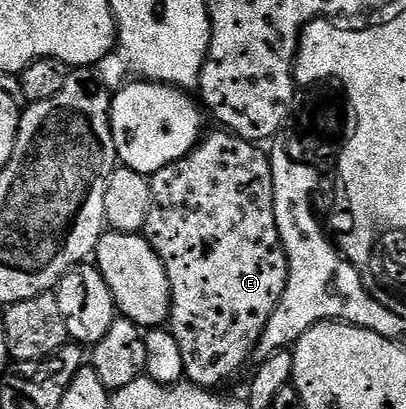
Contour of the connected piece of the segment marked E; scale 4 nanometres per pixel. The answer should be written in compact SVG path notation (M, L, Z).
M227 131L209 132L201 140L200 144L187 153L182 159L162 167L162 171L151 174L152 202L150 203L150 215L146 215L146 223L142 230L142 236L148 240L150 247L162 259L166 267L166 275L170 279L170 291L172 292L172 312L170 314L170 328L174 339L178 339L178 347L182 350L182 363L184 364L185 378L191 384L199 385L201 389L215 390L216 385L236 377L240 368L247 363L256 352L256 344L278 303L282 299L282 291L286 291L288 282L288 256L284 250L284 244L278 231L276 222L276 192L272 182L272 163L267 152L263 153L259 144L247 141L234 133Z

